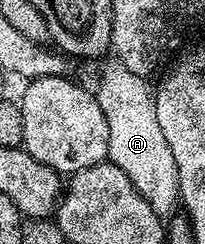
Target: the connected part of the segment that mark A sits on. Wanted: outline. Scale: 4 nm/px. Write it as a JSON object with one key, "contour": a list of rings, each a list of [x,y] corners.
{"contour":[[[112,61],[101,73],[100,88],[95,88],[94,94],[108,126],[108,159],[130,177],[134,189],[146,197],[157,215],[168,217],[177,210],[180,198],[178,166],[158,125],[154,91],[148,82],[145,76],[130,73],[126,65]]]}

